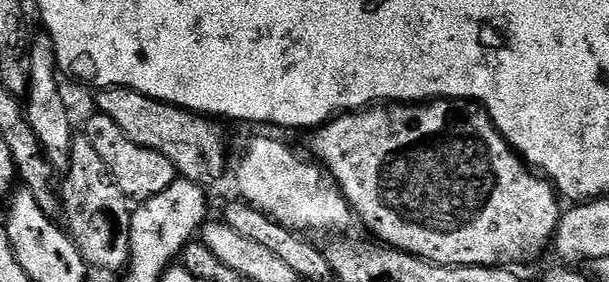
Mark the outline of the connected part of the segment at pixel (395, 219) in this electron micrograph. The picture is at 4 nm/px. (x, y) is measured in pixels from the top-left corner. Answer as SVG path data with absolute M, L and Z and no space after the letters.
M439 98L420 104L374 104L364 110L354 110L332 118L324 126L316 127L311 137L313 137L314 154L312 157L337 183L341 194L349 202L349 209L353 211L359 222L373 229L373 234L377 237L374 239L395 250L444 266L501 266L513 264L509 262L525 262L532 250L541 250L553 241L553 234L563 213L563 202L557 191L553 189L553 183L525 165L521 155L497 131L485 107L472 100Z

